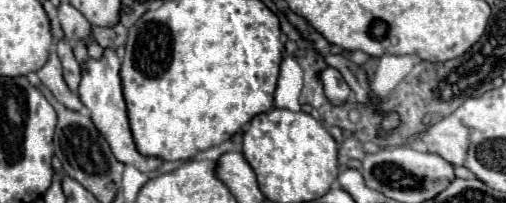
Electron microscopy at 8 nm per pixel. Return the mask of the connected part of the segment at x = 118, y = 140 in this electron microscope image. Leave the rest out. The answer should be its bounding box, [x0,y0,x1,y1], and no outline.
[78,49,162,173]

